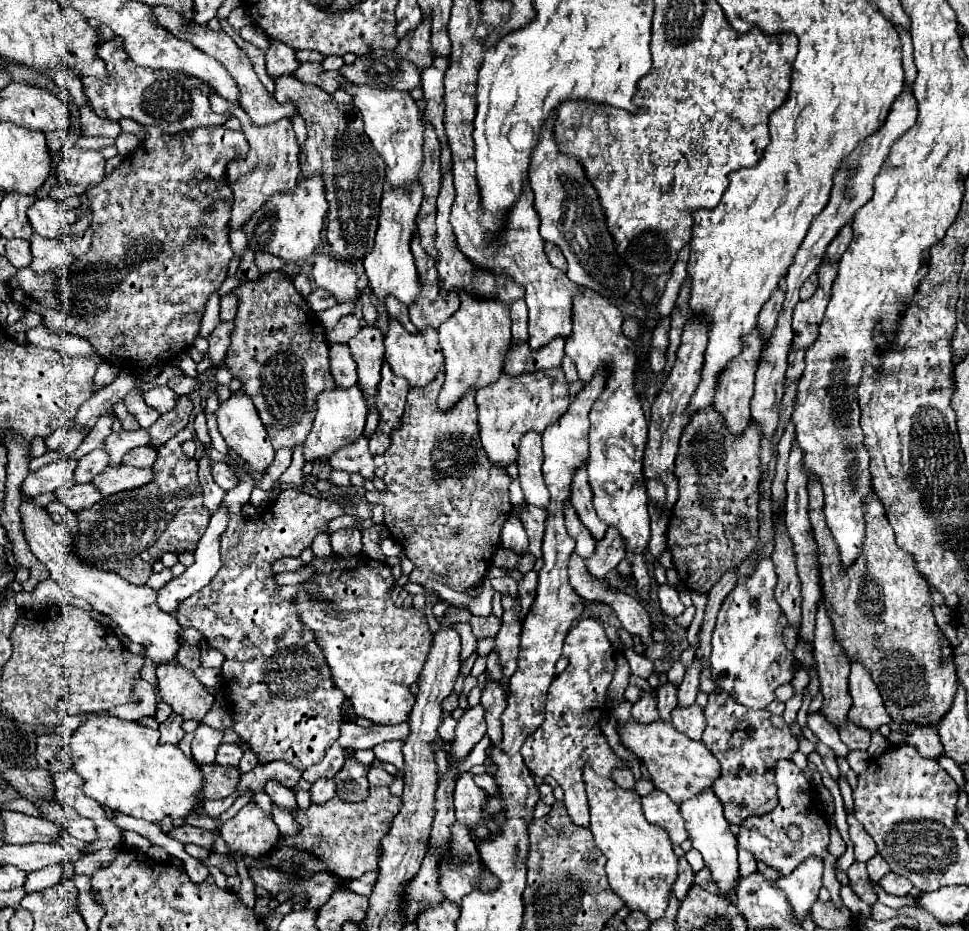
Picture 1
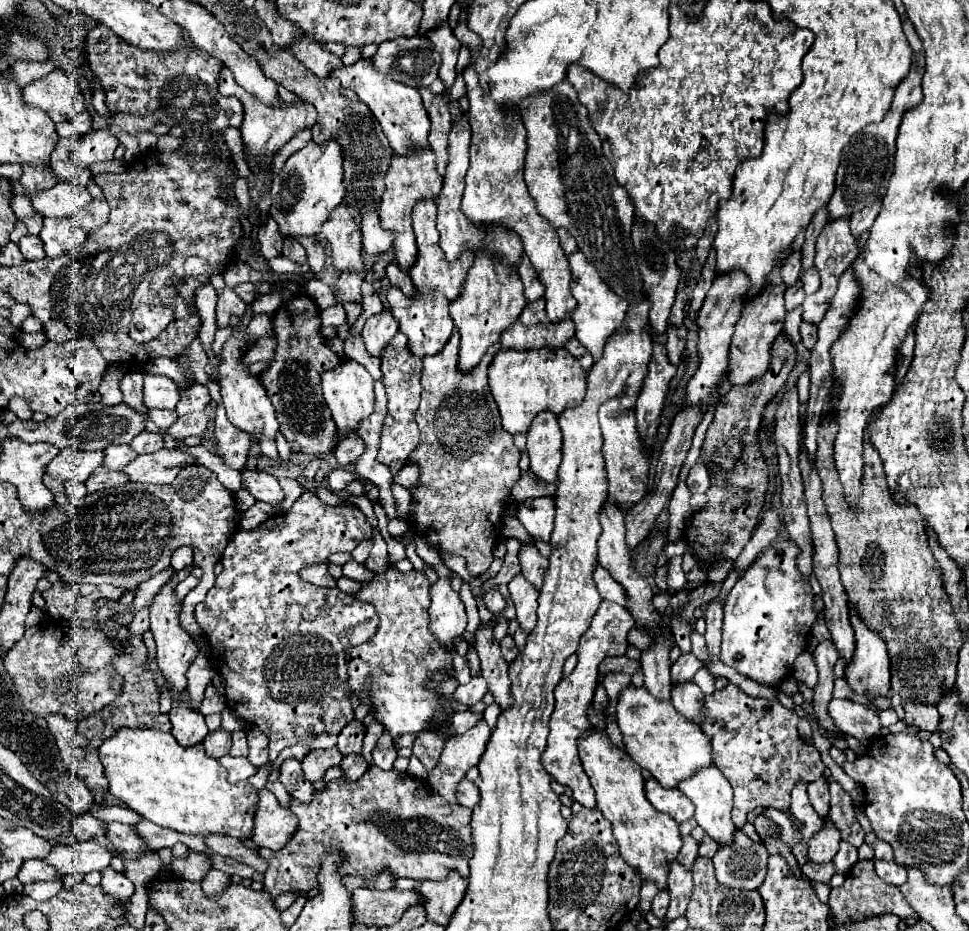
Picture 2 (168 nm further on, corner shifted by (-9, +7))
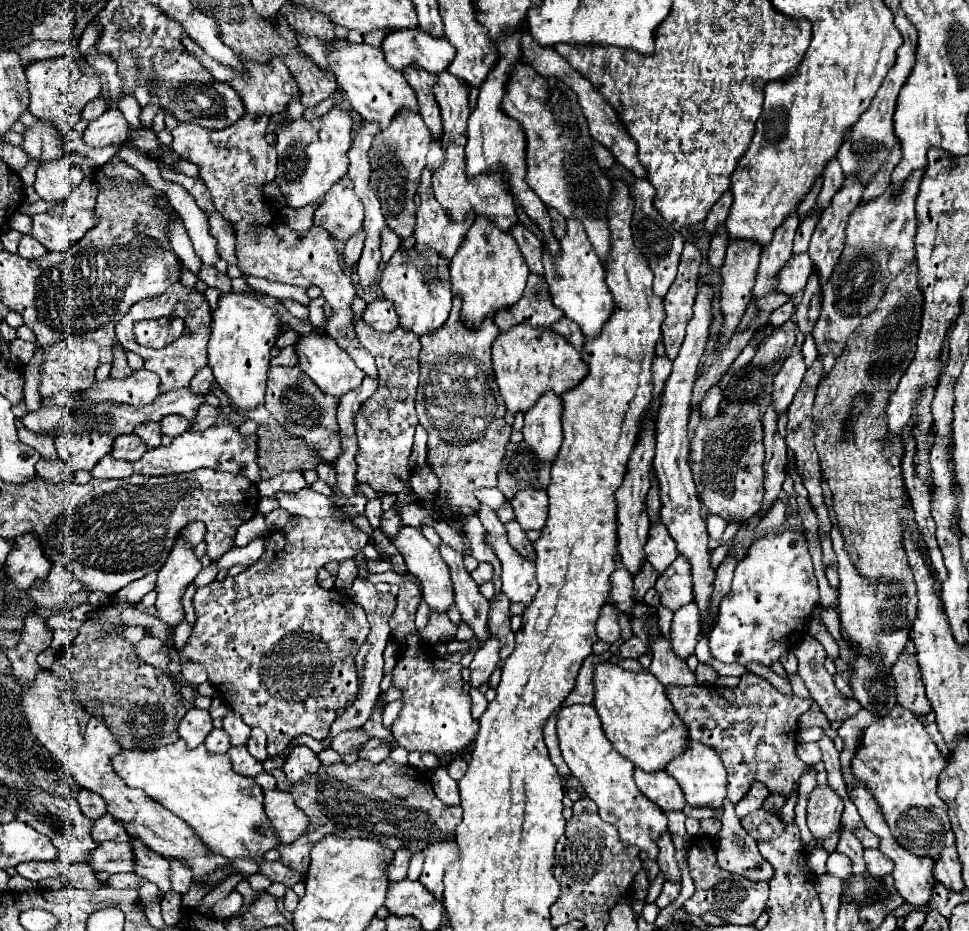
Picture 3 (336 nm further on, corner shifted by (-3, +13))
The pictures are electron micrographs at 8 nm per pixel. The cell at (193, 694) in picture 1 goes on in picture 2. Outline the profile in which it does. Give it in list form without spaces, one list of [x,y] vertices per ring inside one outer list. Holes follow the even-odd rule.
[[[171,578],[163,588],[161,592],[155,596],[153,604],[149,606],[151,610],[151,632],[153,632],[153,638],[157,642],[157,664],[159,664],[159,670],[163,672],[169,688],[173,692],[183,692],[187,688],[187,670],[189,666],[193,664],[193,660],[197,658],[199,654],[199,648],[195,646],[195,642],[189,638],[189,634],[179,626],[179,602],[173,598],[173,588],[175,588],[175,580]]]

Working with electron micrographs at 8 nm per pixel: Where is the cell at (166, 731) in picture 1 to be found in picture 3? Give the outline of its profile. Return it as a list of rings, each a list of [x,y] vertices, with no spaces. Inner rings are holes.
[[[191,708],[179,722],[179,736],[187,742],[189,748],[197,748],[199,744],[203,744],[211,730],[213,730],[213,718],[209,716],[207,710]]]

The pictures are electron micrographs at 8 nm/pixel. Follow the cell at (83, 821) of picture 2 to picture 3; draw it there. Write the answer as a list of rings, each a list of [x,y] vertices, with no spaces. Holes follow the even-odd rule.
[[[103,816],[101,820],[95,822],[93,828],[93,840],[95,842],[129,842],[131,836],[125,832],[123,824],[119,824],[119,820],[115,820],[113,816]]]

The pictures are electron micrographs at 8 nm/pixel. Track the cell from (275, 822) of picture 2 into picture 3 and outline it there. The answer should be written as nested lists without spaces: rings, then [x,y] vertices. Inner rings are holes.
[[[267,790],[265,792],[265,812],[267,812],[267,818],[271,820],[271,826],[281,836],[281,844],[295,842],[309,824],[305,812],[301,812],[295,806],[291,792]]]

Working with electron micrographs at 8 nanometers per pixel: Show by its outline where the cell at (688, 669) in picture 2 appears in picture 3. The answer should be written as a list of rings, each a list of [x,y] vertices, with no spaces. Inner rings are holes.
[[[695,602],[679,608],[671,622],[671,644],[679,658],[687,658],[695,652],[699,630],[699,608]]]

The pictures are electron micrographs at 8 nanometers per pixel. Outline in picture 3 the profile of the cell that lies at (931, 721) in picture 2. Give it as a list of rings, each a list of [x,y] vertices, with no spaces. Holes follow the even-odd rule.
[[[901,652],[901,656],[891,668],[891,674],[895,674],[893,678],[897,680],[897,702],[913,714],[925,716],[931,710],[931,702],[925,696],[917,660]]]

